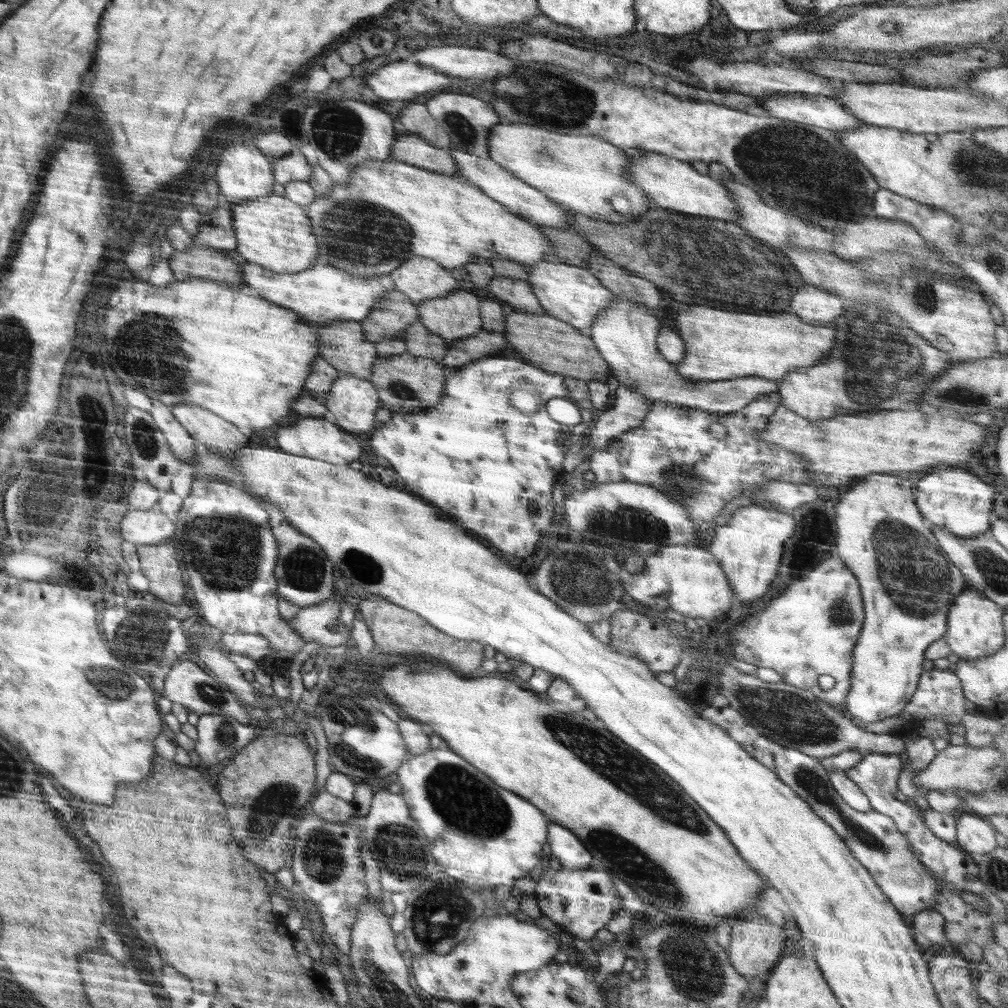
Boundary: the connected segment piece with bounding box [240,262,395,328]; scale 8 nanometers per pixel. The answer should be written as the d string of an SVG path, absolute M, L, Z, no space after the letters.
M245 262L242 265L242 282L270 302L300 313L310 327L340 321L362 321L374 310L374 306L395 290L389 275L354 277L348 271L334 266L312 266L296 273L277 273L269 268Z

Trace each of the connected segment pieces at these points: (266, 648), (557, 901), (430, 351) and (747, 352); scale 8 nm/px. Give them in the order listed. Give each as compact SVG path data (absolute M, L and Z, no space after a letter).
M226 633L222 634L220 646L229 653L240 653L255 661L258 661L263 656L272 653L270 648L270 640L266 640L264 636L250 633Z
M564 867L560 870L543 868L541 878L536 883L534 896L540 907L541 914L547 916L556 924L560 924L564 932L579 939L590 940L594 938L595 934L604 929L606 923L610 922L614 915L624 909L622 899L612 882L612 876L610 878L606 870L570 870L570 868Z
M420 320L404 330L403 340L406 343L406 352L414 356L440 361L448 352L446 341L441 336L430 332Z
M673 303L669 323L684 340L686 354L676 364L688 381L717 381L742 376L760 376L779 382L796 368L810 368L830 356L836 344L836 328L816 326L792 314L744 314L724 312L702 304Z

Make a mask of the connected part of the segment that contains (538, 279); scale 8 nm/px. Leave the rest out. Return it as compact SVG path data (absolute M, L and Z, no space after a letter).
M547 259L526 268L526 273L528 273L527 282L532 285L532 291L538 297L544 312L583 332L596 323L600 314L613 300L613 292L604 287L598 277L584 267Z

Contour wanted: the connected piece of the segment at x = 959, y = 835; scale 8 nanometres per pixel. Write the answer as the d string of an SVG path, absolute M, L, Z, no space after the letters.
M969 811L956 815L956 841L964 851L977 857L992 852L996 843L996 829L984 821L983 816Z

